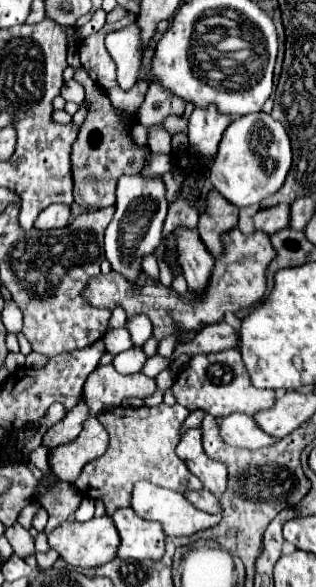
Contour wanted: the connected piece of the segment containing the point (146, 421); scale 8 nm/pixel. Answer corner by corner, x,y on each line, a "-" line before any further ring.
160,403
156,407
118,407
108,409
98,415
98,421
110,435
108,449
102,457
86,463
82,475
74,487
92,499
100,499
106,505
106,515
112,515
120,507
130,507
132,487
136,481
150,481
154,485
186,493
202,491
204,485
190,473
186,463
176,455
176,445
180,441
180,429
188,417
188,409
182,405

